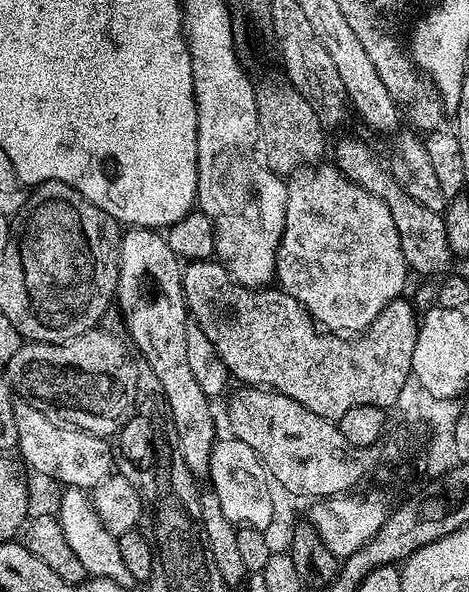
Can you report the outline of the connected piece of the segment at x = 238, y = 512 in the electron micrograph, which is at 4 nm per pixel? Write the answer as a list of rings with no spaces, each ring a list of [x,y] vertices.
[[[221,438],[214,443],[207,480],[213,483],[210,484],[211,490],[219,498],[219,506],[223,506],[223,514],[232,524],[260,529],[269,527],[272,506],[267,482],[270,478],[261,457],[247,446],[247,442]]]

